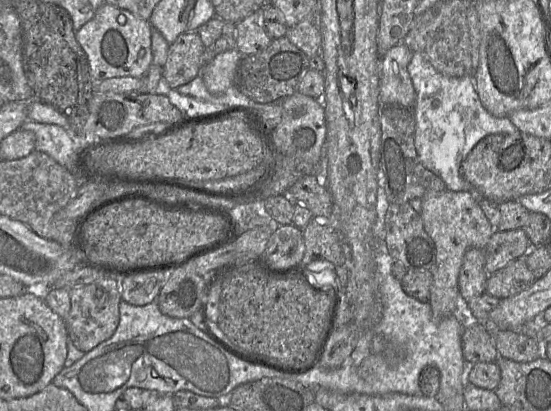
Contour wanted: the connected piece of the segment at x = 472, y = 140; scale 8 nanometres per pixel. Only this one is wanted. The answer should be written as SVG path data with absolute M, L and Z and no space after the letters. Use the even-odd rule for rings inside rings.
M413 53L408 65L415 92L415 149L422 165L440 177L447 190L472 191L460 173L462 161L475 145L490 134L519 132L509 117L491 115L482 105L473 76L448 77L439 73L421 54Z

